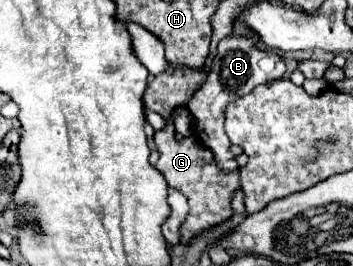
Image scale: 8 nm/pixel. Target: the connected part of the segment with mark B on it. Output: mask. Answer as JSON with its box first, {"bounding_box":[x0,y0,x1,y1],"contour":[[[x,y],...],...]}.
{"bounding_box":[186,36,286,174],"contour":[[[226,36],[224,40],[220,40],[218,52],[212,60],[212,66],[208,70],[206,80],[200,84],[200,88],[192,94],[192,98],[186,104],[186,108],[194,116],[196,138],[200,142],[204,142],[204,146],[208,146],[214,152],[214,158],[220,166],[220,172],[230,174],[230,172],[236,172],[240,168],[238,162],[236,162],[236,156],[230,150],[232,142],[230,142],[230,138],[224,130],[224,110],[226,110],[226,106],[230,102],[234,102],[236,98],[242,98],[244,94],[250,94],[254,90],[254,86],[268,84],[272,80],[284,78],[284,72],[286,72],[284,60],[272,50],[256,50],[254,42],[248,40],[248,38],[242,38],[242,36]]]}

